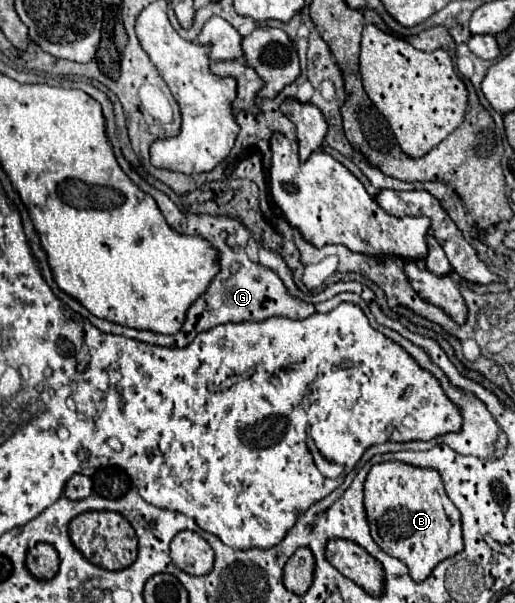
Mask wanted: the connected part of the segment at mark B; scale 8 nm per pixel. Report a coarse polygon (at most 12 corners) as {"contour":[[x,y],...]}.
{"contour":[[369,470],[371,538],[415,582],[463,550],[437,470]]}

